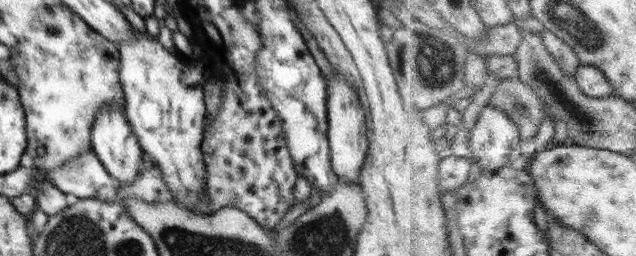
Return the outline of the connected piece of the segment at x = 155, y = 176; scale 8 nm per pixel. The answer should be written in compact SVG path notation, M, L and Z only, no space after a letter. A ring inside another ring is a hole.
M144 157L144 169L140 171L140 177L132 183L119 183L118 199L137 198L147 203L178 203L172 191L166 186L163 173L152 163L152 160Z

